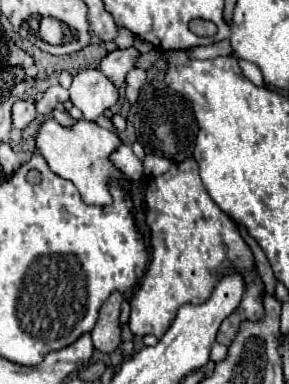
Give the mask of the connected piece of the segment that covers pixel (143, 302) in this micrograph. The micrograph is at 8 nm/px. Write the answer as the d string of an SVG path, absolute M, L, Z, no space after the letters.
M187 158L179 164L173 164L165 174L155 176L147 184L145 192L145 202L147 202L147 218L145 224L149 228L149 242L153 244L153 260L137 288L137 292L131 298L131 318L129 318L129 328L133 334L147 336L155 334L161 338L167 328L171 326L177 310L189 302L189 304L201 304L207 302L211 296L211 290L217 282L217 274L211 272L231 272L241 270L241 272L253 272L253 254L249 246L243 242L237 224L211 200L207 194L201 178L199 178L199 168L193 158Z

